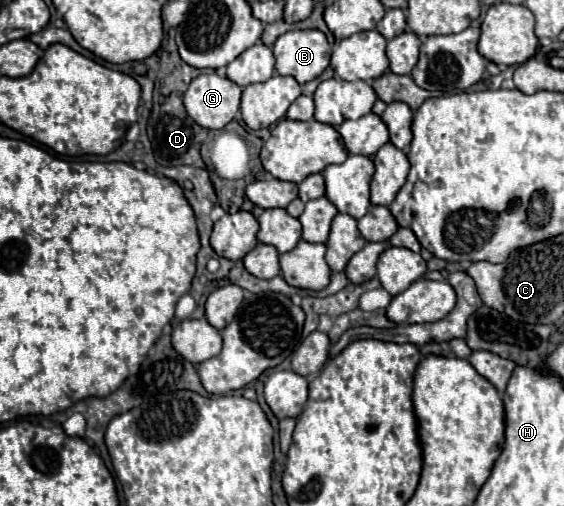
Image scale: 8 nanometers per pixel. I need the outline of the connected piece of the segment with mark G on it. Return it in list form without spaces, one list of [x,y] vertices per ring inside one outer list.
[[[201,74],[183,94],[187,114],[207,130],[221,130],[239,112],[241,88],[225,76]]]

